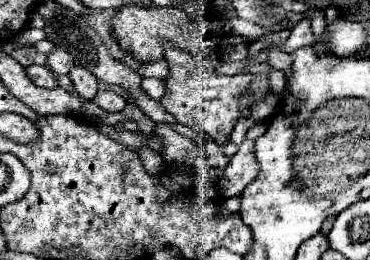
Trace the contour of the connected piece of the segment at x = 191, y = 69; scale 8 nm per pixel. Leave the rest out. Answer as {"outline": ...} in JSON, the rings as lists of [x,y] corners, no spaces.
{"outline":[[[163,42],[165,60],[169,64],[169,76],[165,80],[167,96],[161,100],[161,106],[169,114],[177,118],[179,124],[191,126],[209,138],[213,138],[217,144],[227,144],[231,130],[235,128],[237,120],[241,118],[239,110],[239,96],[245,94],[255,80],[253,74],[237,74],[237,76],[219,76],[215,74],[215,64],[219,64],[219,46],[213,50],[213,54],[191,54],[185,50],[175,48],[173,42]]]}

